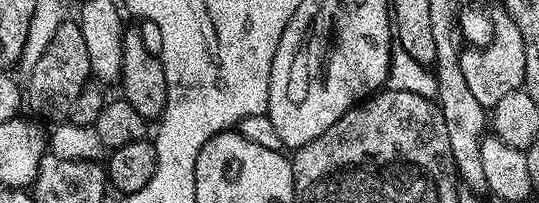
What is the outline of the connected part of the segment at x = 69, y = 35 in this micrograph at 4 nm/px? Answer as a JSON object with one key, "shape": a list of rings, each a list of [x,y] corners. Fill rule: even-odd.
{"shape":[[[67,19],[60,23],[60,27],[56,27],[52,43],[48,43],[48,48],[45,49],[44,55],[40,55],[36,67],[29,69],[28,77],[30,82],[25,82],[24,97],[28,102],[28,109],[30,105],[31,111],[35,113],[31,114],[43,122],[65,122],[72,111],[72,102],[79,97],[80,91],[84,91],[92,77],[84,31],[77,20]]]}

